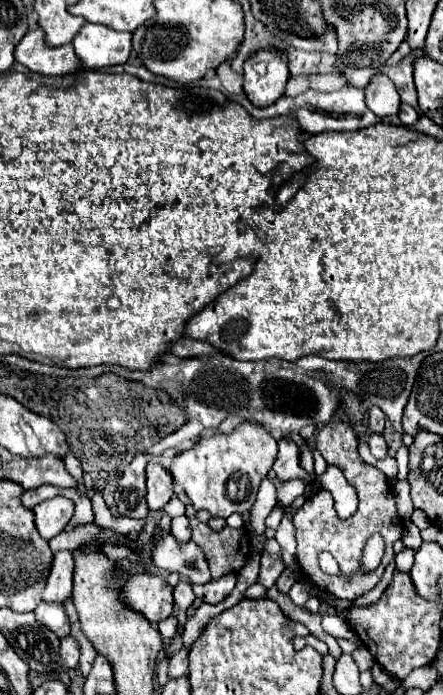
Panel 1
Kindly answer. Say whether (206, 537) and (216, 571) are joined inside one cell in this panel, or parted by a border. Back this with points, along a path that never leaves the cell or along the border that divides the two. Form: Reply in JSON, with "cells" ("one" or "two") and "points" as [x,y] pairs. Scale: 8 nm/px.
{"cells":"one","points":[[219,553]]}

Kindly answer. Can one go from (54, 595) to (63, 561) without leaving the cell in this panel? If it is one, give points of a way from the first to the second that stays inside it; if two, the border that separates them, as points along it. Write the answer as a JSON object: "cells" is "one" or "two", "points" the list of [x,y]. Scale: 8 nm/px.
{"cells":"one","points":[[53,581]]}

